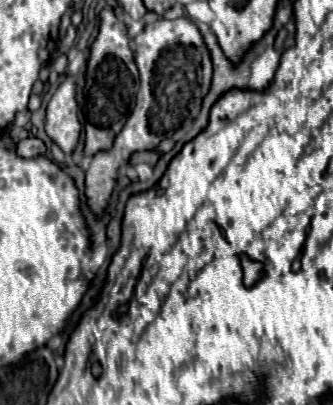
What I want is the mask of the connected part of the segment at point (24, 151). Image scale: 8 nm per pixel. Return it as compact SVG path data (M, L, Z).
M24 138L16 144L16 154L22 158L34 158L38 154L46 154L46 144L40 138Z

